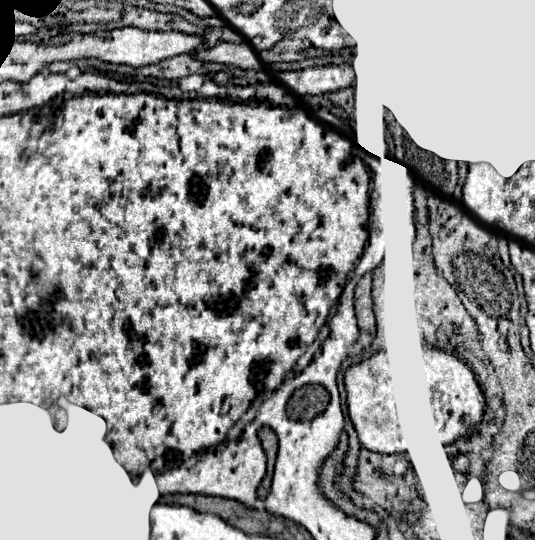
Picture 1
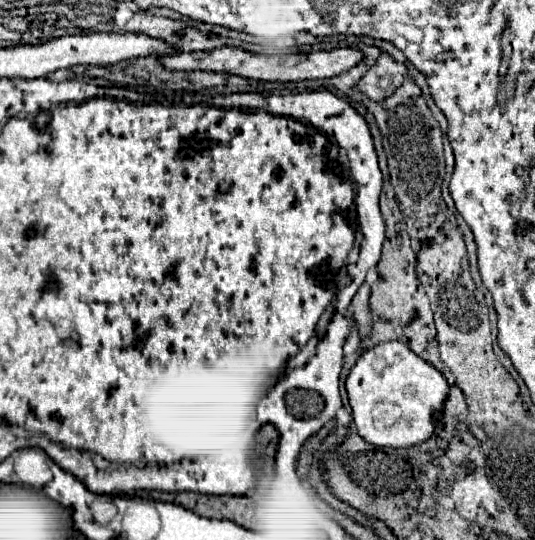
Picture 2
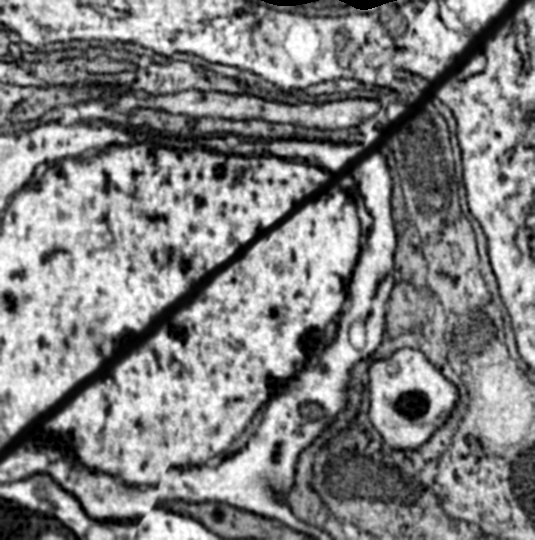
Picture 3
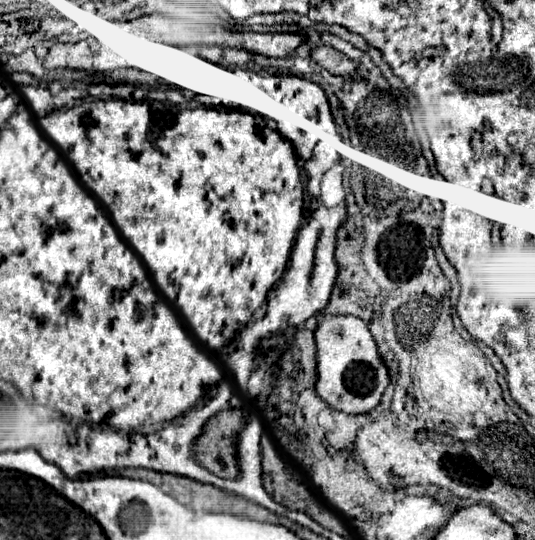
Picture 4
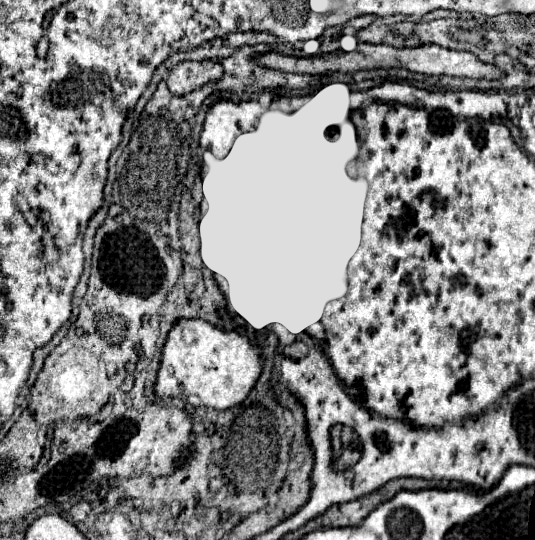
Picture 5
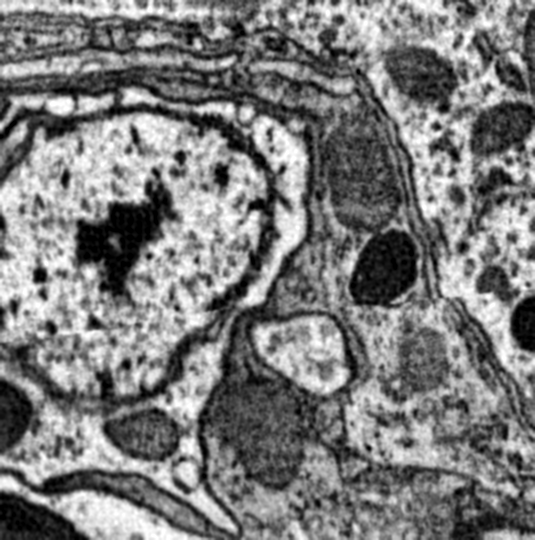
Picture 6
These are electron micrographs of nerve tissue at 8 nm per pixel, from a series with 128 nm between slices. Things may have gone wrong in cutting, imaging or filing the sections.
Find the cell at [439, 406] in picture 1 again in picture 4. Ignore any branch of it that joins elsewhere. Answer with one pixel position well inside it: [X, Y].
[351, 375]

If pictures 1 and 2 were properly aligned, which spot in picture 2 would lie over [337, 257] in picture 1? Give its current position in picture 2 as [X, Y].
[341, 268]

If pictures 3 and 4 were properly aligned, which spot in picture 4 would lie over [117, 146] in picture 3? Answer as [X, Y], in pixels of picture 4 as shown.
[68, 101]

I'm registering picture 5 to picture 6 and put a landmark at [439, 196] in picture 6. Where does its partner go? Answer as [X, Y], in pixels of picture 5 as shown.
[87, 195]

